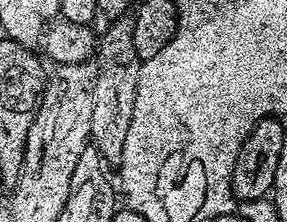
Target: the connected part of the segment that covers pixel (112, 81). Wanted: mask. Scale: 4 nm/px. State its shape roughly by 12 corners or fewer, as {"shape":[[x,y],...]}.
{"shape":[[134,19],[106,26],[97,49],[91,140],[119,162],[141,61]]}

